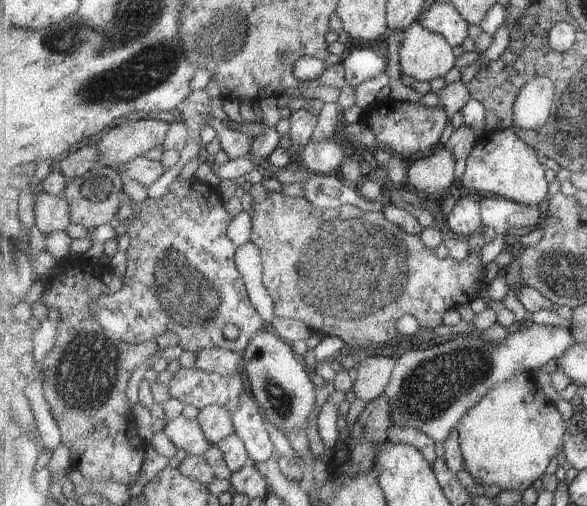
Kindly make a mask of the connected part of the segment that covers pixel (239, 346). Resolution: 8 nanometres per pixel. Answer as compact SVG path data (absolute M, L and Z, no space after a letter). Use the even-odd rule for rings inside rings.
M190 177L187 179L177 180L175 178L170 184L168 191L159 199L147 198L144 202L136 204L127 198L125 201L129 201L129 205L133 210L133 219L128 225L127 234L130 239L129 247L126 250L128 255L128 268L124 280L124 286L120 292L116 294L101 294L92 298L92 313L101 322L101 325L114 337L121 338L127 343L133 345L139 345L145 343L147 340L156 338L166 332L174 331L180 338L180 348L183 351L192 351L193 353L202 352L206 348L224 348L226 350L234 351L237 353L243 353L246 348L249 347L250 341L253 336L264 328L265 320L258 314L256 308L252 304L248 290L246 290L246 282L242 278L242 274L238 270L235 256L237 251L237 244L230 240L228 236L228 227L232 224L233 217L228 213L228 210L224 208L224 199L220 196L218 187L213 187L208 183L203 183L196 177ZM227 324L234 324L239 329L239 336L235 340L227 340L224 338L224 328Z

